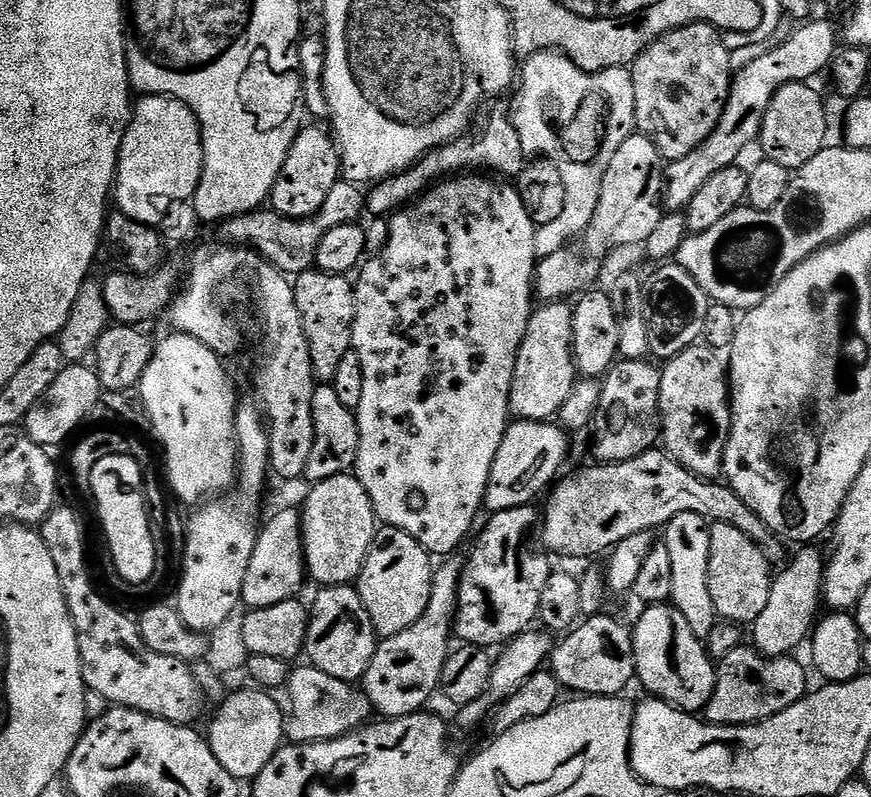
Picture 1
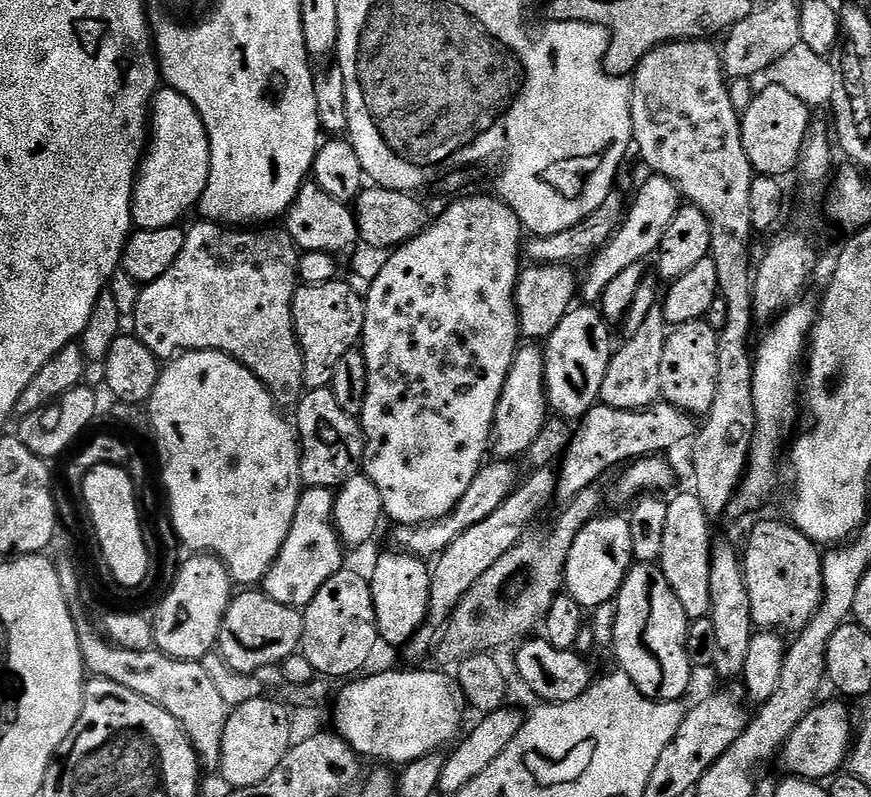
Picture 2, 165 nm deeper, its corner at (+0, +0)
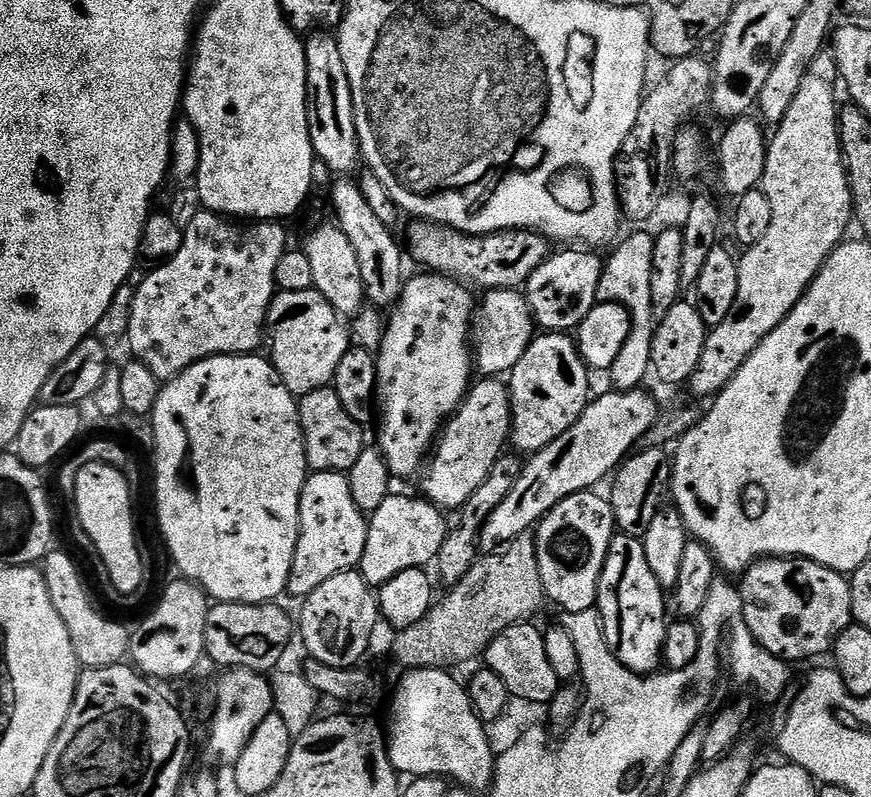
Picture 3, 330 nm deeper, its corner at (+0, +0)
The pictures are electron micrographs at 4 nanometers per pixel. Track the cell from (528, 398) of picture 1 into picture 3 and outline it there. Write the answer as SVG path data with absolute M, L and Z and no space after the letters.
M500 378L477 379L434 445L434 455L423 473L423 495L441 510L463 508L466 498L486 482L494 462L505 455L511 434L512 395L508 393L507 383Z

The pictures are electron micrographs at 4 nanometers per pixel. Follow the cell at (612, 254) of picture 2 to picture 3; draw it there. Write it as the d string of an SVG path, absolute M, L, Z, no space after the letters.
M580 251L584 252L560 252L557 256L556 253L549 255L548 260L542 262L542 266L538 266L538 270L534 270L534 274L528 279L526 285L528 305L532 311L533 321L539 327L541 324L541 329L562 333L567 333L569 330L576 330L581 322L583 322L583 319L590 314L590 310L598 303L596 291L598 290L598 282L602 278L604 260L592 253L595 251Z

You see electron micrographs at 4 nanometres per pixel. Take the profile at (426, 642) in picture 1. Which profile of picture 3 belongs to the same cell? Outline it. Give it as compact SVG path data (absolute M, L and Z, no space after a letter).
M608 390L605 396L600 396L597 400L595 397L584 408L578 422L566 430L566 434L554 438L550 446L535 453L529 459L532 461L529 464L527 461L521 467L514 490L506 494L502 506L490 514L480 531L480 552L487 554L503 548L523 532L535 529L544 516L554 506L558 506L558 502L570 498L570 494L595 489L599 480L607 481L624 463L629 453L643 441L650 426L654 426L661 415L662 409L656 405L655 398L644 391Z

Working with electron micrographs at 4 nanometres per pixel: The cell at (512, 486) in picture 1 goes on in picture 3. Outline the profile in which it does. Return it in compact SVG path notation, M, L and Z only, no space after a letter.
M390 494L386 502L382 502L382 506L378 506L378 510L367 517L366 546L362 550L358 571L369 586L390 582L390 578L394 578L394 574L402 574L402 570L431 565L438 550L442 550L450 520L431 500L417 496Z

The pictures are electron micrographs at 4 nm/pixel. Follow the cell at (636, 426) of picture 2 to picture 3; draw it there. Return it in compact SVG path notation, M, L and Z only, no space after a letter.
M820 52L803 75L802 85L790 102L783 121L775 127L774 138L769 139L765 174L759 187L766 198L770 198L770 226L766 229L765 236L754 242L754 246L743 249L744 257L739 257L738 298L734 298L730 314L726 314L726 318L722 318L722 322L708 333L700 369L693 374L690 381L690 389L696 396L714 398L728 385L742 362L746 362L746 358L750 358L756 347L786 319L790 310L794 310L794 306L811 286L813 278L820 273L820 267L828 255L849 235L848 223L853 223L854 209L852 188L848 184L848 169L844 167L840 140L840 106L836 104L836 86L838 88L839 84L837 62L832 52Z

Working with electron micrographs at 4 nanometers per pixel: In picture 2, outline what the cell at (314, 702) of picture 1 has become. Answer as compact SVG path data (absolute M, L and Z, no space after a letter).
M380 672L377 676L368 676L365 680L359 680L345 683L348 685L345 688L343 685L339 689L334 700L335 731L355 750L357 756L361 758L369 756L372 760L385 760L388 764L403 766L443 749L445 747L443 744L451 745L461 735L460 689L454 683L453 677L451 680L446 673Z

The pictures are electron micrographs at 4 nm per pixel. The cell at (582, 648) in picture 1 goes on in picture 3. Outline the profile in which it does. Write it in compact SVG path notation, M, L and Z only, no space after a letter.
M532 622L515 624L498 634L490 642L482 660L487 668L498 674L498 678L502 678L502 682L506 682L509 697L516 699L517 696L528 704L548 706L561 688L562 681L558 674L554 674L554 666L550 666L541 629L536 629L534 625Z

